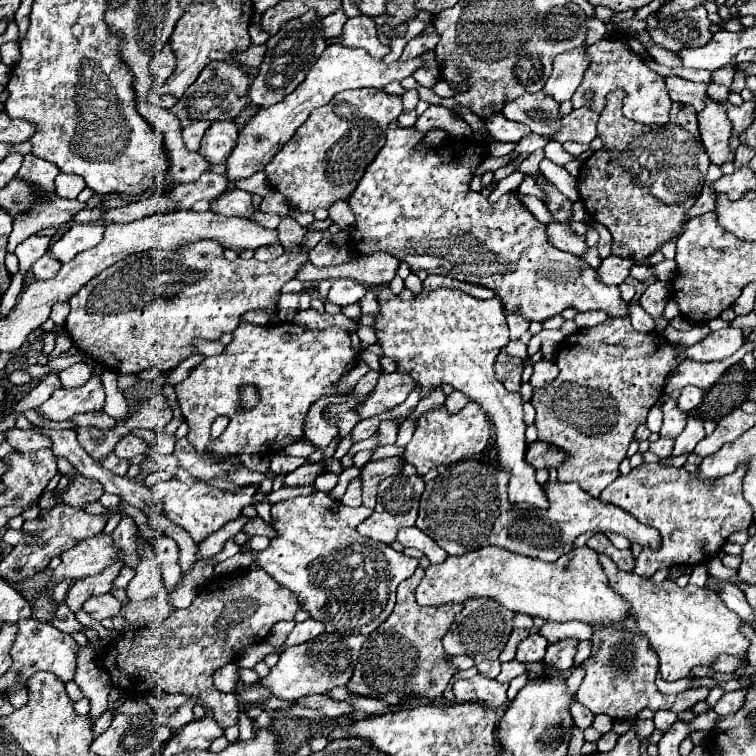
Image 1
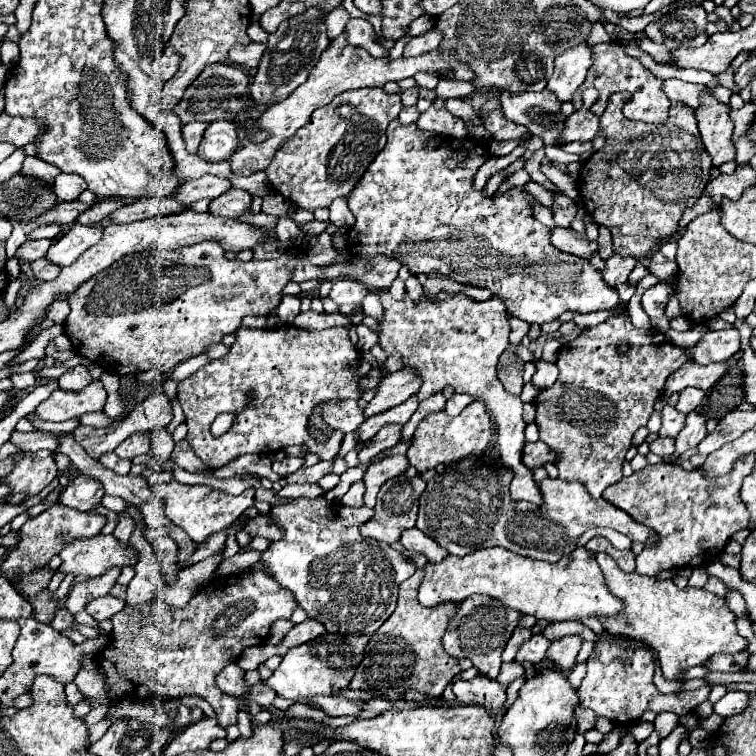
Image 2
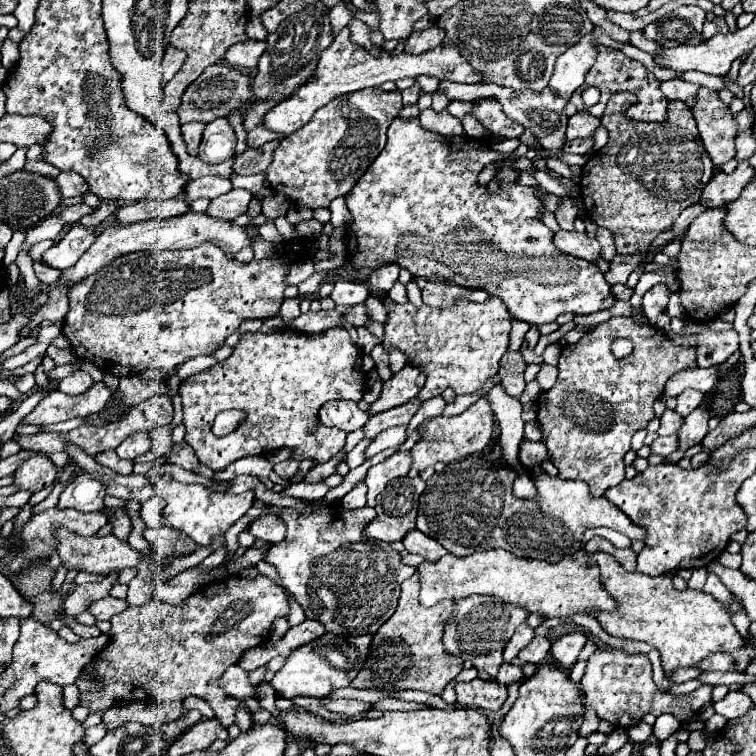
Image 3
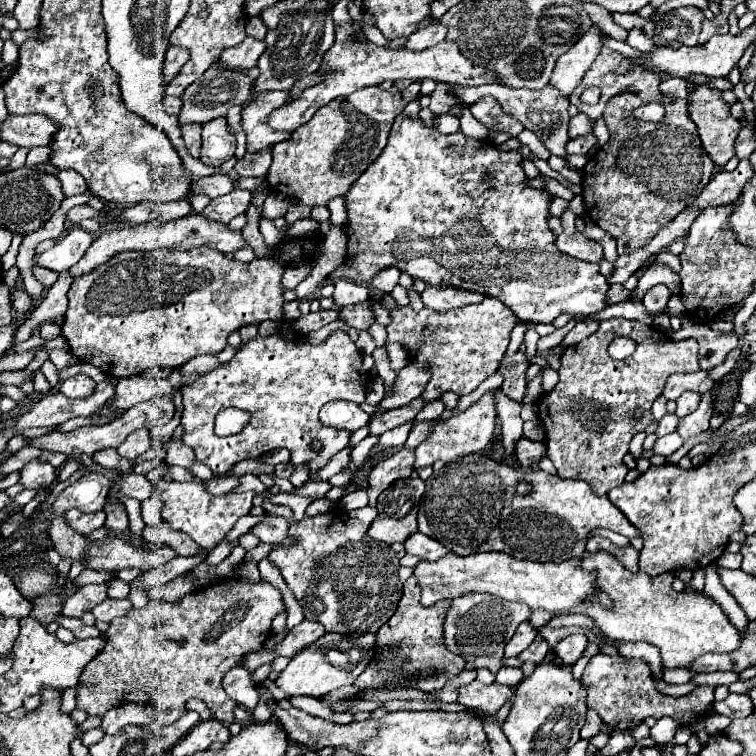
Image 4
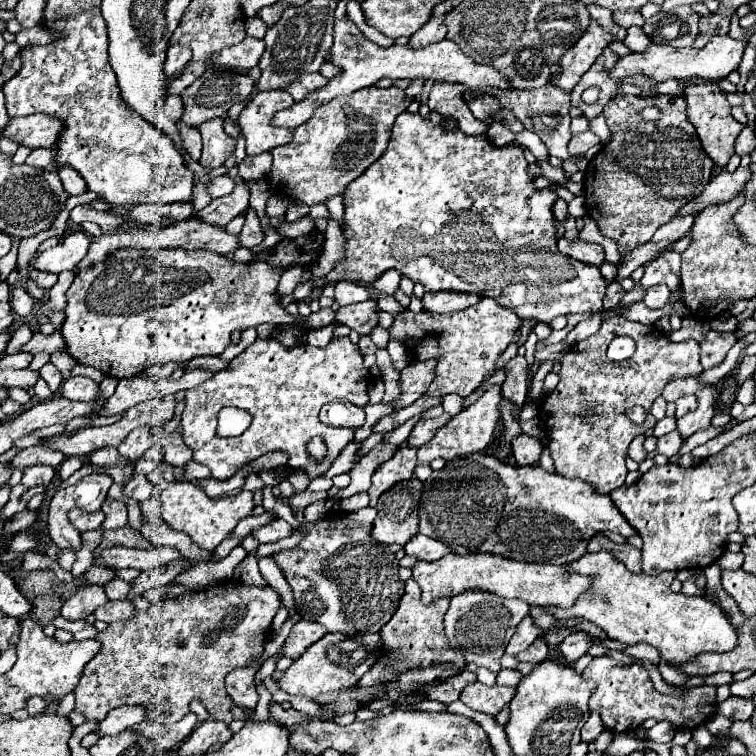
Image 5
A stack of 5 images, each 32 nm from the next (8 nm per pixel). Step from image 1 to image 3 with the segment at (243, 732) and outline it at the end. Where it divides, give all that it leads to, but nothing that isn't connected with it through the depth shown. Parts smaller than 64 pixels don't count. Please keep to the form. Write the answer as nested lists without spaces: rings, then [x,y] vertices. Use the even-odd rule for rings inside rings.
[[[240,706],[238,710],[236,710],[236,724],[240,726],[240,730],[244,732],[246,728],[250,728],[252,726],[252,714],[244,708],[244,706]]]

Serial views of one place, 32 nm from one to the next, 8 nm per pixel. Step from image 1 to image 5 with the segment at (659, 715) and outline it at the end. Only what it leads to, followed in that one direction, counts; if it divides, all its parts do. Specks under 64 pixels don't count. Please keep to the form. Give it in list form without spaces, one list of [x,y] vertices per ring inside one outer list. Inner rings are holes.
[[[658,722],[654,728],[650,728],[646,732],[646,740],[652,740],[652,742],[670,742],[674,738],[676,730],[672,728],[670,722]]]

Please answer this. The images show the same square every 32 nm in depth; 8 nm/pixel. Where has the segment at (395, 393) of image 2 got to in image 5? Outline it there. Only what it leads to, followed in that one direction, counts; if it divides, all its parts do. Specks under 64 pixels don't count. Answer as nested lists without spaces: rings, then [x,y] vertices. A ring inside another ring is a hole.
[[[436,358],[424,360],[424,362],[414,362],[414,364],[406,366],[400,376],[402,394],[400,394],[400,400],[394,404],[394,408],[410,406],[420,396],[424,396],[424,392],[428,390],[428,384],[434,380],[434,376],[436,376]]]

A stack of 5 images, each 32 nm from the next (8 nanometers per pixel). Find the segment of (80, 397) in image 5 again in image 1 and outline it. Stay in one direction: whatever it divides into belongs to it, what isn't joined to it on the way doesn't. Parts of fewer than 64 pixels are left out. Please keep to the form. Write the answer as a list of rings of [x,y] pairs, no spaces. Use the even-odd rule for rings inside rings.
[[[78,362],[78,364],[62,370],[58,378],[60,378],[62,388],[80,388],[90,380],[90,366],[84,362]]]

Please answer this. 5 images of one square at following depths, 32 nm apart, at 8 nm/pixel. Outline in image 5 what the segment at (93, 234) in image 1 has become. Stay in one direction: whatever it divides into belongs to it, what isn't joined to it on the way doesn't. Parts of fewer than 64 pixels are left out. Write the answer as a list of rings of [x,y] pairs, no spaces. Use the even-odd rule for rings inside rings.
[[[82,230],[72,232],[58,246],[40,252],[34,258],[32,268],[34,270],[42,270],[42,272],[52,272],[52,274],[60,274],[64,270],[72,270],[86,256],[90,240],[92,238],[86,232],[82,232]]]

